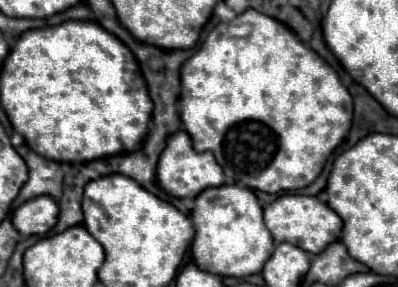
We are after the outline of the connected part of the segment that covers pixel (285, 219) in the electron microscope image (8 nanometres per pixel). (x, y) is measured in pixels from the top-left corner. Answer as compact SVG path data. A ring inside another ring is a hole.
M285 194L265 208L265 226L269 228L275 244L289 242L303 248L309 254L319 254L323 248L327 248L327 244L339 240L343 220L325 202L319 202L315 196Z

